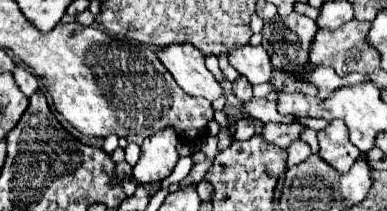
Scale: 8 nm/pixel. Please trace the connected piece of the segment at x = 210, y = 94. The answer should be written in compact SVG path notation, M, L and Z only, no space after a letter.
M171 44L157 50L159 60L169 68L175 82L191 96L203 96L209 102L225 98L223 86L205 68L203 52L193 44Z

